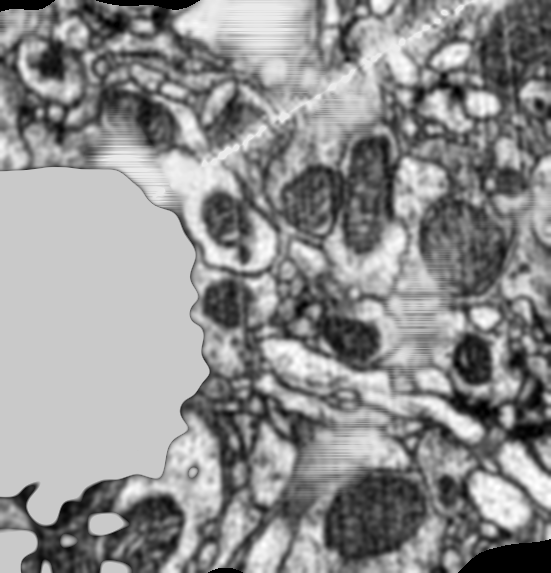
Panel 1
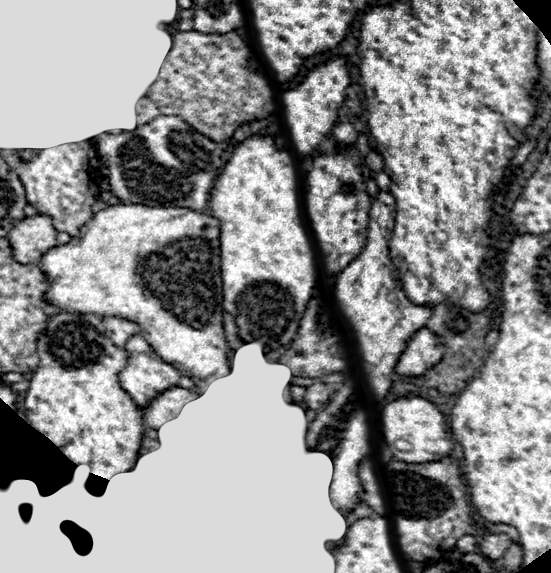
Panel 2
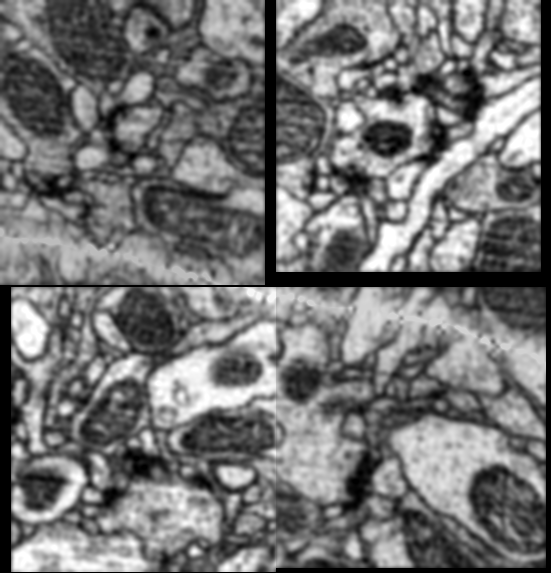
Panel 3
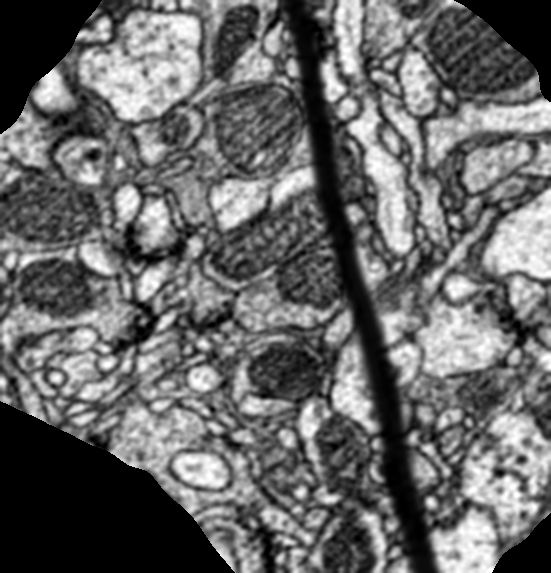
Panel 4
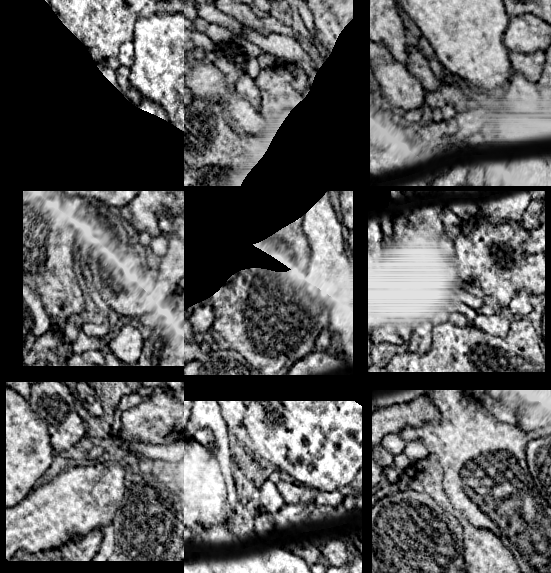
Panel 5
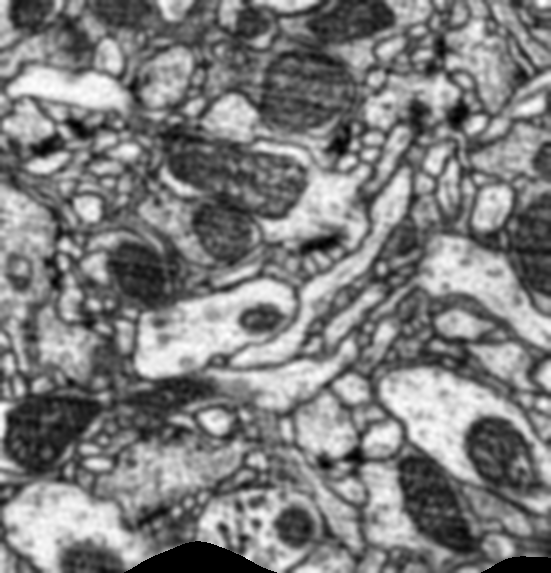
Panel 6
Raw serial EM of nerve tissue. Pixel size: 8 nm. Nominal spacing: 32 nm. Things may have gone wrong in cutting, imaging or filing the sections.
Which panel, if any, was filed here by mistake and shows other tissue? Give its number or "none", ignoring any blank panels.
2

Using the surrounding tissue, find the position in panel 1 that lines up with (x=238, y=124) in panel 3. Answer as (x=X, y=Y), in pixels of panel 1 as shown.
(x=468, y=208)

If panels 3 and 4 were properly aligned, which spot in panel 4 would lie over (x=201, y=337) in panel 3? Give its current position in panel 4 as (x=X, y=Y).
(x=337, y=340)

